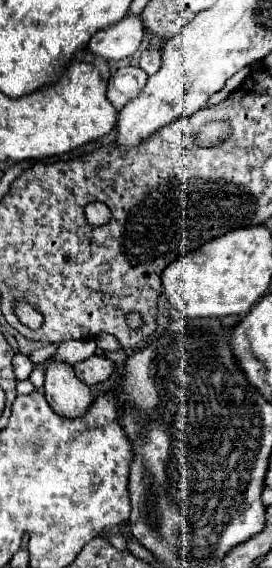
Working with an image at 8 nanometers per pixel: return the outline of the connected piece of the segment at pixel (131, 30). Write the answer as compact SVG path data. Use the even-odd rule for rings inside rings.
M124 16L118 24L96 32L88 44L88 52L104 58L106 62L118 62L136 52L144 38L142 20Z

